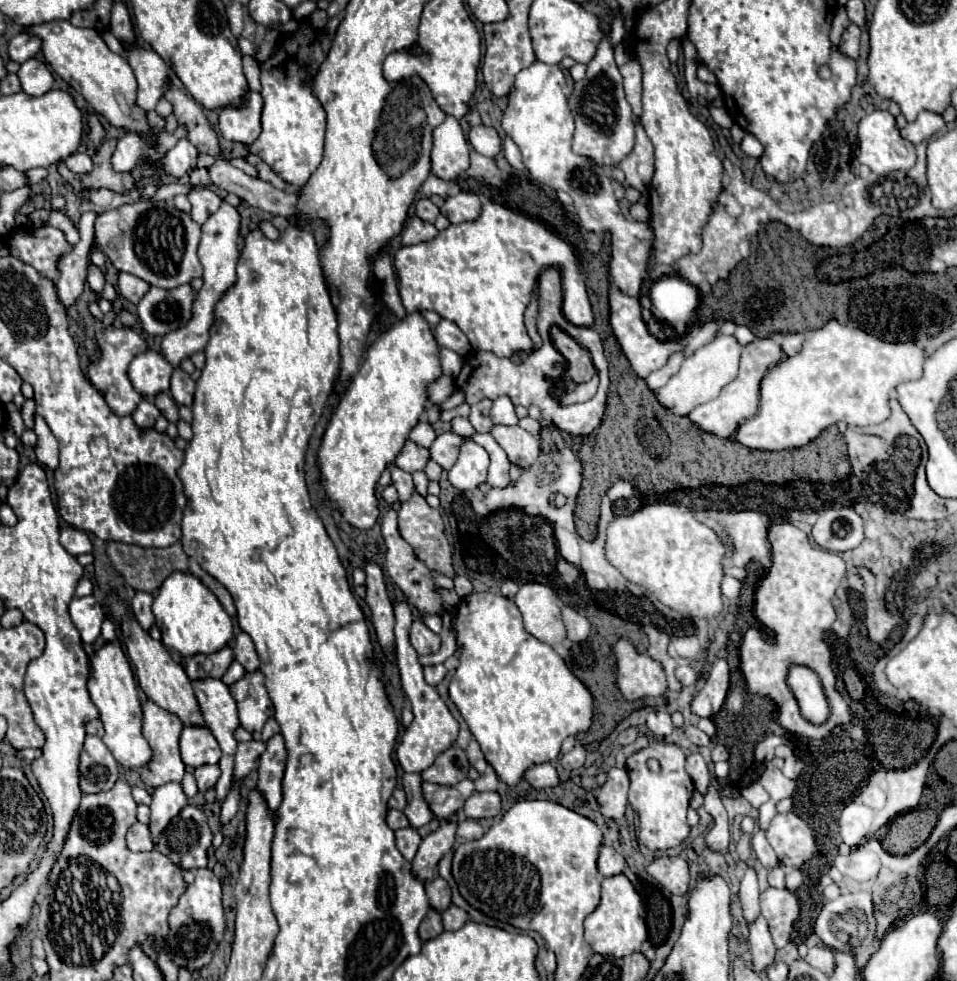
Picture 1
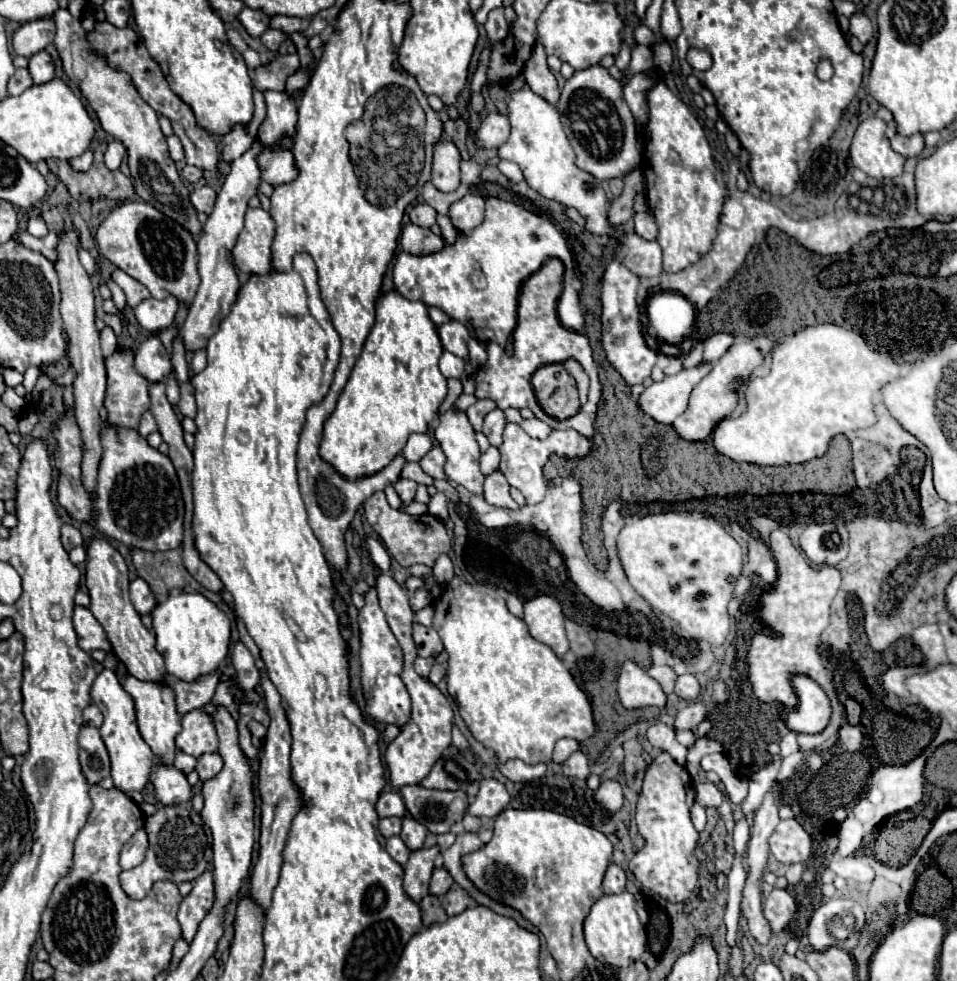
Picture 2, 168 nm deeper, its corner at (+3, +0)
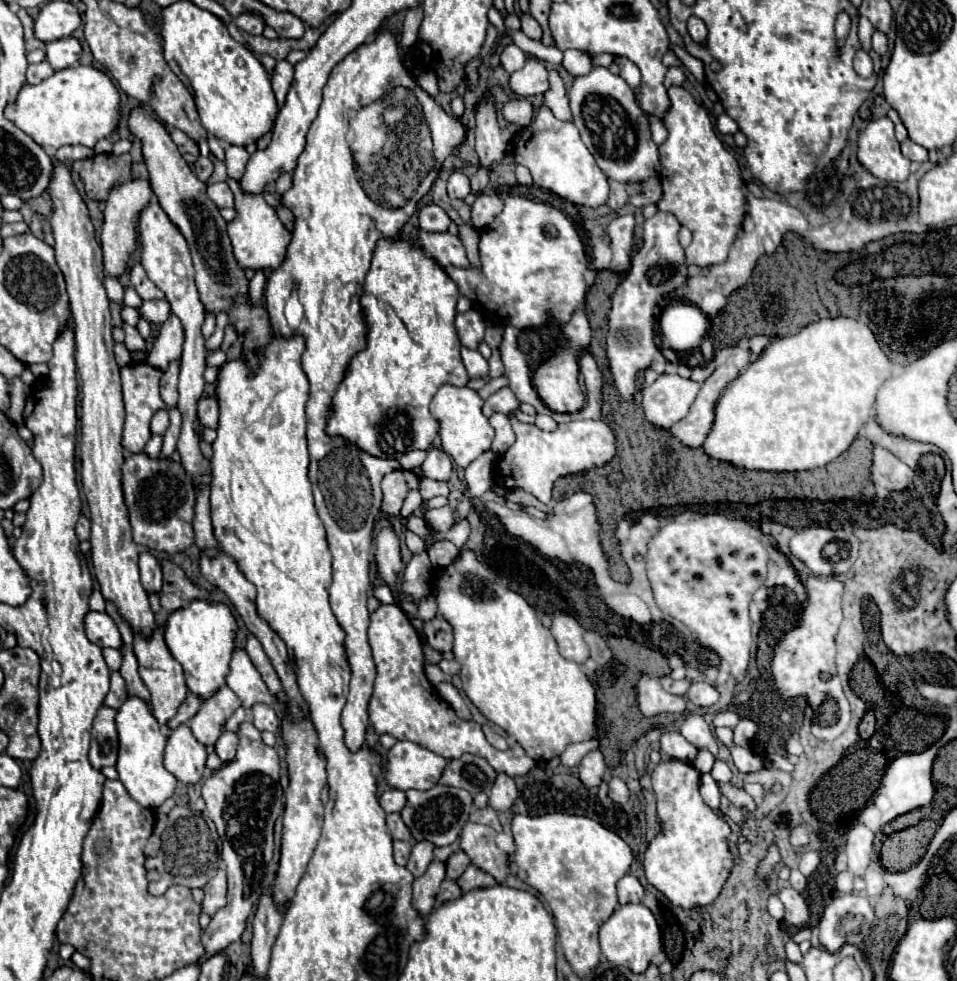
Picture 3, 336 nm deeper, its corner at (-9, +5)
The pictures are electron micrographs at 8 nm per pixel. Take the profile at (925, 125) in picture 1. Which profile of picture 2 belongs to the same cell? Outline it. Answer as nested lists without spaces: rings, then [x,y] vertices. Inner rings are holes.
[[[896,135],[892,141],[890,141],[892,149],[896,153],[900,153],[902,157],[918,157],[924,149],[924,135],[912,135],[910,139],[908,137],[902,137],[902,135]]]

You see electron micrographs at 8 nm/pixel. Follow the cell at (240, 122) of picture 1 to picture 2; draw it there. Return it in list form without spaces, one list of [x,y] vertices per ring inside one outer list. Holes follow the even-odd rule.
[[[234,127],[232,133],[222,137],[222,159],[226,163],[232,163],[238,159],[250,145],[254,143],[252,137],[246,135],[246,127]]]

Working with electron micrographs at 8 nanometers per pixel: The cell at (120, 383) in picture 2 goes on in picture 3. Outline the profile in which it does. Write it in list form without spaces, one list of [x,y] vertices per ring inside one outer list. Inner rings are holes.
[[[140,362],[140,364],[130,364],[120,368],[120,376],[122,376],[122,392],[124,392],[124,404],[126,404],[126,420],[124,420],[124,434],[122,434],[122,446],[136,454],[142,452],[146,442],[150,440],[150,418],[154,416],[156,410],[164,408],[164,402],[160,398],[160,390],[158,390],[158,382],[162,372]]]

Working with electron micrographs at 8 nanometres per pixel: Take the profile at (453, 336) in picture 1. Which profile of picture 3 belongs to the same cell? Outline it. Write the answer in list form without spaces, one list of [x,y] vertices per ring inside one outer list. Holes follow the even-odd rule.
[[[468,310],[468,312],[456,316],[456,332],[458,332],[458,338],[460,338],[462,346],[466,346],[470,350],[476,350],[478,344],[482,342],[484,328],[486,328],[484,318],[476,310]]]

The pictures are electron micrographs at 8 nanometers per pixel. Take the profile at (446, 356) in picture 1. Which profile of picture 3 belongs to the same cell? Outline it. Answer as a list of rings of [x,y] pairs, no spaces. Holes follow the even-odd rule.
[[[462,348],[462,362],[464,362],[470,378],[480,378],[480,376],[488,374],[488,362],[480,356],[478,350]]]

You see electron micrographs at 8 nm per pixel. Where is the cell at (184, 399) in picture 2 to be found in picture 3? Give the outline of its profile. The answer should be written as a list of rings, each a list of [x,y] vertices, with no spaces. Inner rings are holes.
[[[204,396],[198,400],[198,418],[204,426],[216,428],[216,424],[218,424],[218,402],[216,402],[216,398]]]

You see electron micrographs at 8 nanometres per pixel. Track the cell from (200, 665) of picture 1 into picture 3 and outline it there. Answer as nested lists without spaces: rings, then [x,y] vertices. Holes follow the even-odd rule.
[[[190,692],[190,694],[186,696],[186,700],[182,702],[182,706],[178,708],[178,714],[168,722],[168,728],[176,728],[176,726],[180,726],[180,724],[186,724],[186,722],[198,712],[200,706],[202,706],[202,698]]]

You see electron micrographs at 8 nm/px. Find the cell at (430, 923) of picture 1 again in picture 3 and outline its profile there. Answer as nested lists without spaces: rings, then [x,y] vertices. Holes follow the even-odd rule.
[[[444,880],[442,882],[442,886],[440,886],[440,892],[438,892],[438,904],[444,904],[444,902],[450,902],[450,900],[456,900],[456,898],[460,898],[462,896],[462,892],[460,892],[460,888],[458,888],[458,884],[454,882],[454,880]]]

